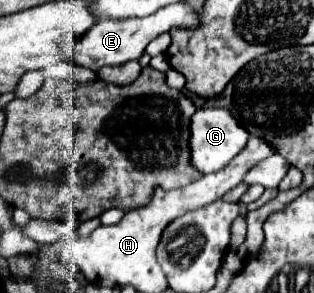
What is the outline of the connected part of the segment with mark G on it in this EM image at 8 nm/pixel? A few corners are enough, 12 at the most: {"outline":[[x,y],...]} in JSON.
{"outline":[[228,109],[192,115],[192,165],[214,173],[250,133]]}

